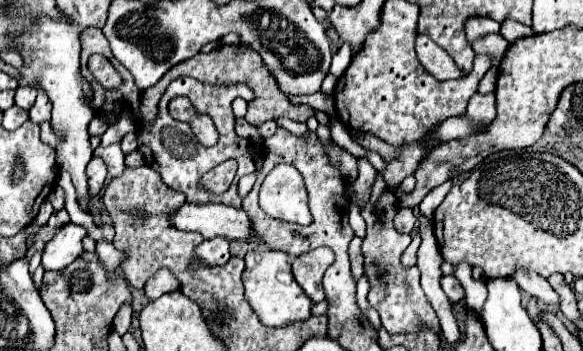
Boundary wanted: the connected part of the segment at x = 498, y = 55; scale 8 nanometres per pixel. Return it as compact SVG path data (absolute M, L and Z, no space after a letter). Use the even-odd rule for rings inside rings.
M488 33L480 39L476 39L472 43L472 49L474 53L488 53L488 55L494 55L494 67L498 67L500 59L504 57L506 49L510 47L510 43L502 37L502 35L496 35L496 33Z

